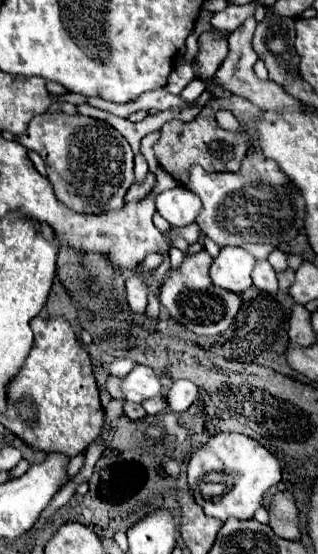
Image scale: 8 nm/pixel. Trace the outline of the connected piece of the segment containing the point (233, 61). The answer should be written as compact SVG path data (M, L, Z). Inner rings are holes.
M248 16L246 22L244 22L240 28L236 28L236 30L228 36L230 54L228 54L228 58L224 60L224 64L218 68L218 72L216 72L216 76L212 78L212 82L222 84L222 86L228 88L232 94L238 94L238 96L248 98L248 100L250 100L254 106L258 106L260 110L286 110L286 108L294 110L294 108L302 106L302 102L296 100L296 98L292 98L290 94L286 94L286 92L282 90L282 86L278 86L278 84L270 82L270 80L260 80L260 78L254 74L252 66L254 66L254 62L258 60L258 56L256 56L256 52L252 50L252 44L250 44L250 42L252 42L254 28L256 28L256 18L254 18L254 16Z

